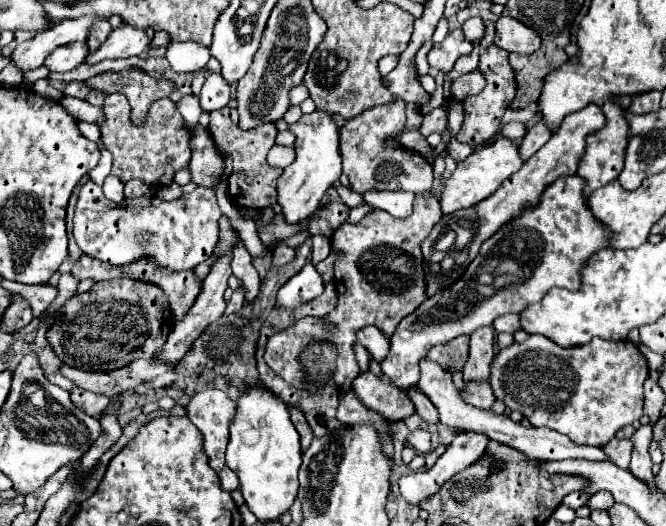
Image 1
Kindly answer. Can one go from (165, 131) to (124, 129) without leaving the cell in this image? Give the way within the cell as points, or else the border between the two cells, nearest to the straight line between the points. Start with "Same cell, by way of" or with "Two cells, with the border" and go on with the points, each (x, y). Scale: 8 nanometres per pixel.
Same cell, by way of (141, 141)

